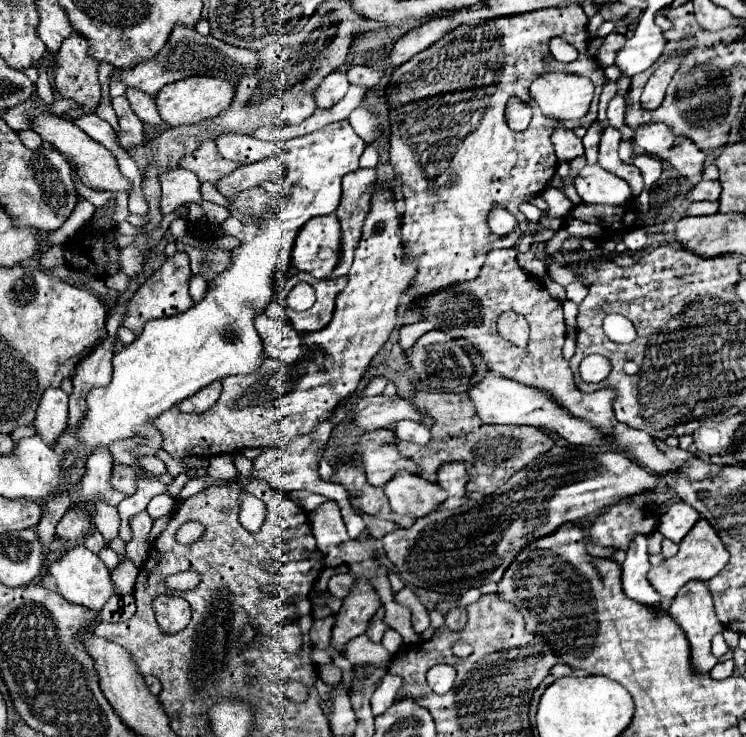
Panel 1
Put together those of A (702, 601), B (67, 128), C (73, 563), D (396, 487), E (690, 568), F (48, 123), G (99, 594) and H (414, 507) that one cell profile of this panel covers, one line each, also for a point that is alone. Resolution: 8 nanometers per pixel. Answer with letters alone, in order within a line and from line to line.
A
B F
C G
D H
E

